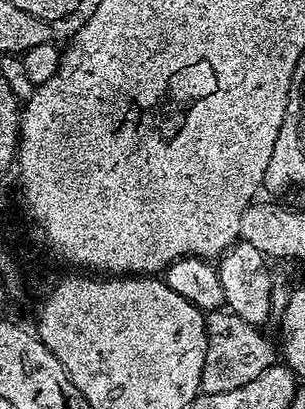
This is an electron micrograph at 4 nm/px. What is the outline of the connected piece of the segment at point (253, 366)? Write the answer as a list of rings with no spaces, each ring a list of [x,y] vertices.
[[[228,311],[220,314],[225,329],[217,329],[208,334],[208,345],[203,355],[201,375],[201,393],[218,393],[219,391],[235,391],[235,387],[243,387],[243,383],[251,383],[259,371],[274,364],[273,345],[261,334],[262,330],[249,325],[243,319]]]

